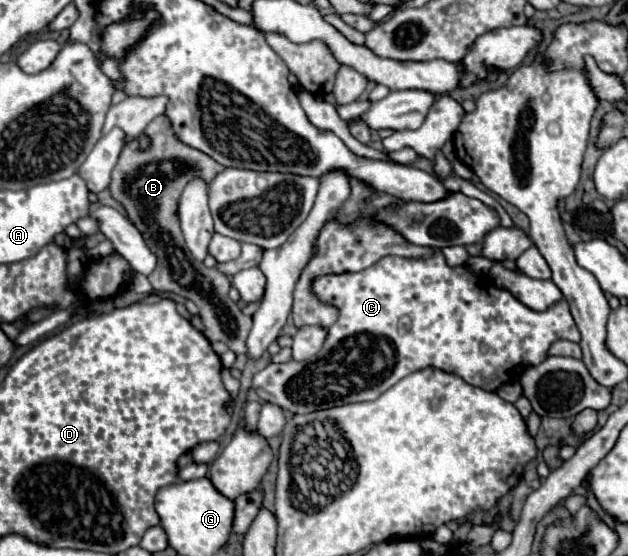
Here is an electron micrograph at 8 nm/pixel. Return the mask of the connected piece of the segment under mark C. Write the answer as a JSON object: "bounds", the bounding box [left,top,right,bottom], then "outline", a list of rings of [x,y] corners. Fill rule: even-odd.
{"bounds":[252,250,580,414],"outline":[[[440,250],[432,252],[428,258],[384,256],[362,272],[322,276],[316,280],[314,292],[320,296],[320,300],[336,306],[340,316],[338,322],[328,328],[328,340],[324,342],[324,348],[318,352],[312,366],[300,366],[296,360],[284,364],[270,362],[252,378],[252,388],[262,400],[278,404],[292,414],[310,414],[350,402],[376,400],[398,380],[426,366],[452,372],[472,386],[496,390],[496,368],[500,388],[502,384],[512,382],[512,378],[518,380],[526,368],[544,362],[552,342],[580,342],[580,332],[566,300],[560,300],[544,312],[530,310],[508,290],[498,288],[492,282],[488,284],[486,280],[482,286],[482,278],[470,272],[466,266],[448,266]]]}

